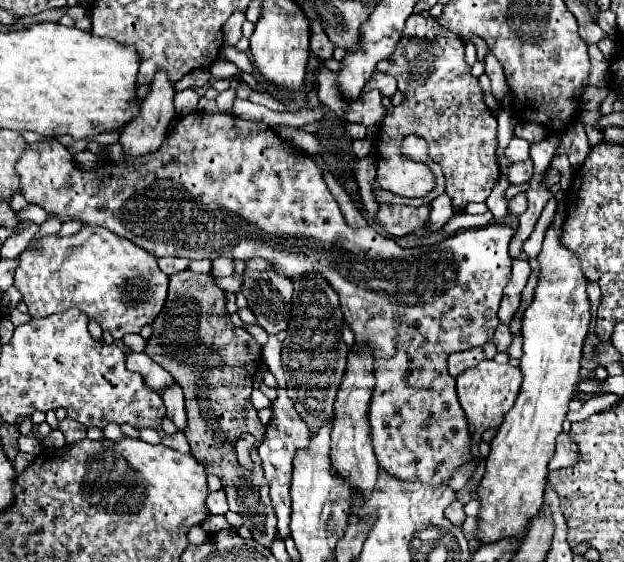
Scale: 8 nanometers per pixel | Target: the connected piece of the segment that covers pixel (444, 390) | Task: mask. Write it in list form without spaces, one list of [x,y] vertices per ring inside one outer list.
[[[196,112],[190,116],[178,116],[178,118],[174,118],[174,122],[170,126],[164,146],[156,154],[142,156],[142,158],[126,158],[126,164],[104,164],[98,170],[80,170],[76,164],[72,164],[70,152],[58,140],[48,138],[48,140],[34,142],[34,144],[26,146],[26,150],[22,152],[22,156],[16,162],[16,172],[20,176],[20,186],[22,186],[20,194],[26,198],[26,202],[32,202],[32,204],[38,204],[40,208],[44,208],[48,212],[48,218],[56,216],[60,222],[80,220],[84,226],[108,228],[110,232],[132,240],[136,246],[148,250],[150,254],[154,254],[158,258],[182,256],[182,258],[190,258],[190,260],[202,260],[202,258],[214,260],[218,256],[226,256],[232,260],[252,260],[258,256],[258,258],[268,260],[278,272],[282,272],[284,276],[290,276],[290,278],[306,274],[306,272],[322,272],[326,276],[326,280],[330,280],[330,284],[334,284],[334,288],[338,288],[338,292],[340,292],[340,306],[344,310],[344,318],[346,318],[348,326],[352,328],[352,332],[356,336],[356,342],[370,346],[374,352],[376,388],[374,388],[374,396],[372,396],[372,404],[370,404],[370,426],[372,426],[372,442],[374,442],[376,458],[378,458],[378,464],[382,466],[382,470],[398,480],[408,480],[408,482],[418,480],[418,482],[430,484],[432,488],[438,488],[438,486],[448,484],[448,480],[458,472],[460,466],[474,460],[474,456],[470,452],[472,438],[470,438],[470,430],[468,430],[468,420],[466,420],[466,416],[460,408],[460,402],[456,398],[456,380],[448,374],[448,356],[454,352],[464,352],[464,350],[486,344],[488,340],[492,340],[492,334],[494,334],[496,326],[500,324],[498,306],[502,300],[502,290],[512,276],[512,258],[508,254],[508,244],[514,236],[514,228],[510,224],[490,222],[484,228],[462,230],[462,232],[450,236],[448,240],[434,244],[432,248],[426,248],[426,246],[424,248],[410,248],[410,250],[400,248],[396,242],[380,236],[376,232],[376,228],[372,228],[372,226],[354,230],[344,222],[338,202],[334,200],[334,196],[326,188],[320,168],[314,164],[314,160],[308,154],[294,148],[292,144],[288,146],[288,142],[278,138],[272,132],[272,128],[266,126],[264,122],[248,122],[248,120],[242,120],[236,116],[236,130],[234,130],[234,116],[226,116],[226,114]]]

